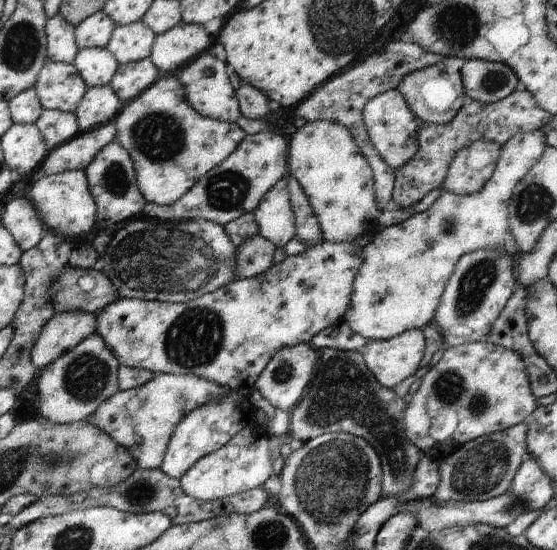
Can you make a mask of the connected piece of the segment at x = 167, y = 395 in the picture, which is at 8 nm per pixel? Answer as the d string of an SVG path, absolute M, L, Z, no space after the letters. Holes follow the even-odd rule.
M156 374L151 381L141 387L114 393L109 399L101 403L95 413L86 420L95 427L99 427L101 431L105 431L119 445L130 450L138 468L153 470L162 464L174 429L181 423L185 415L189 415L197 407L207 405L209 401L223 399L231 392L248 395L246 390L231 390L231 387L217 385L213 381L207 381L207 379L195 377L195 375ZM135 396L140 400L140 408L134 415L126 417L126 405Z

